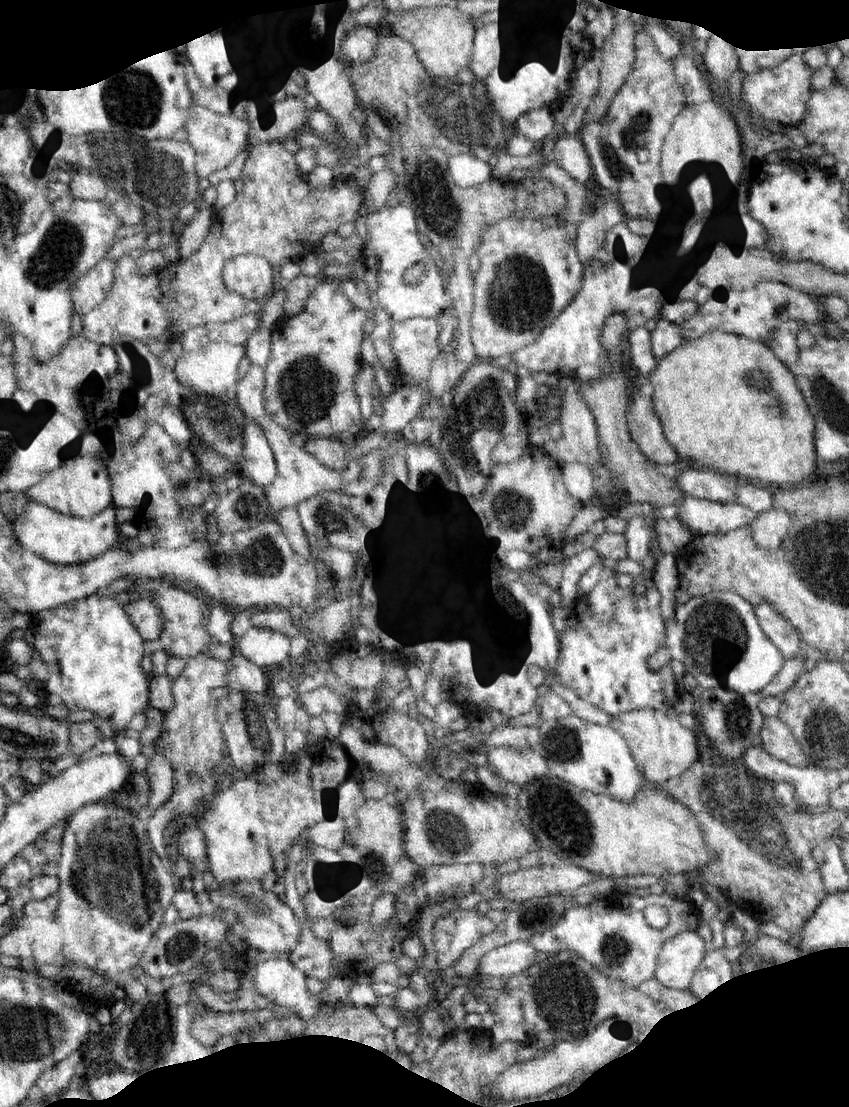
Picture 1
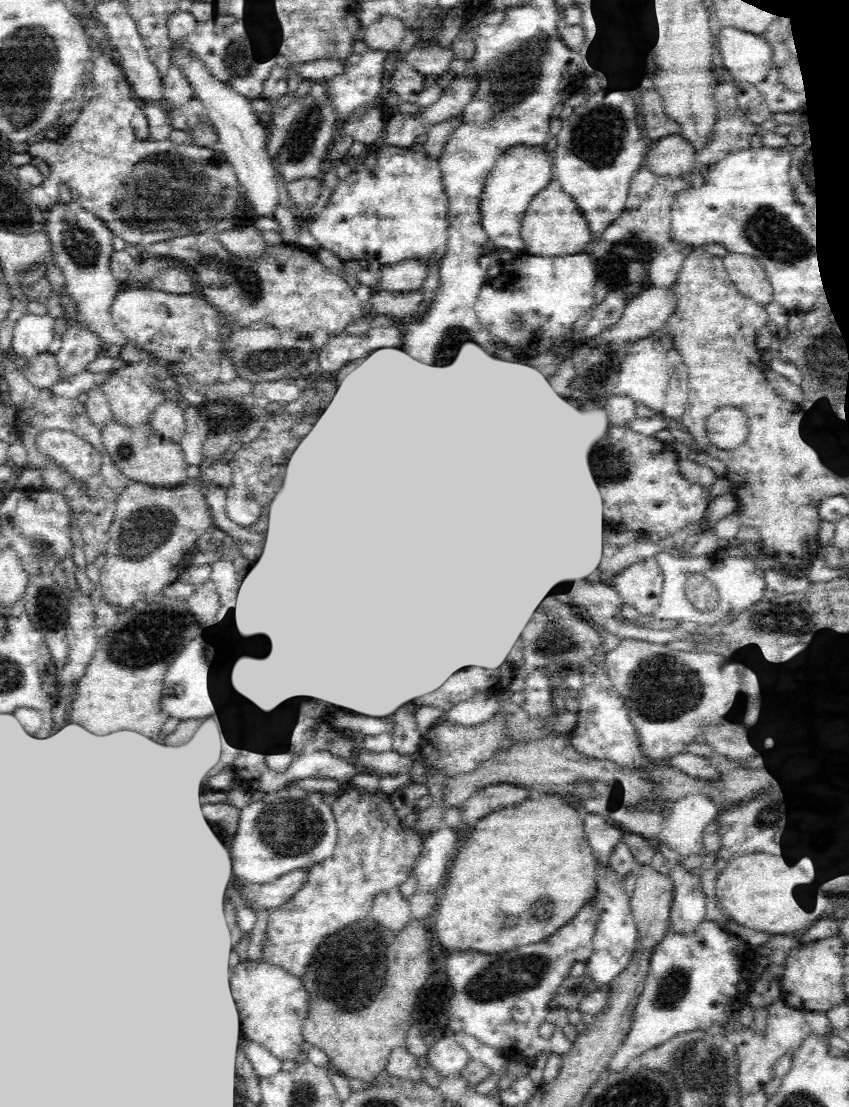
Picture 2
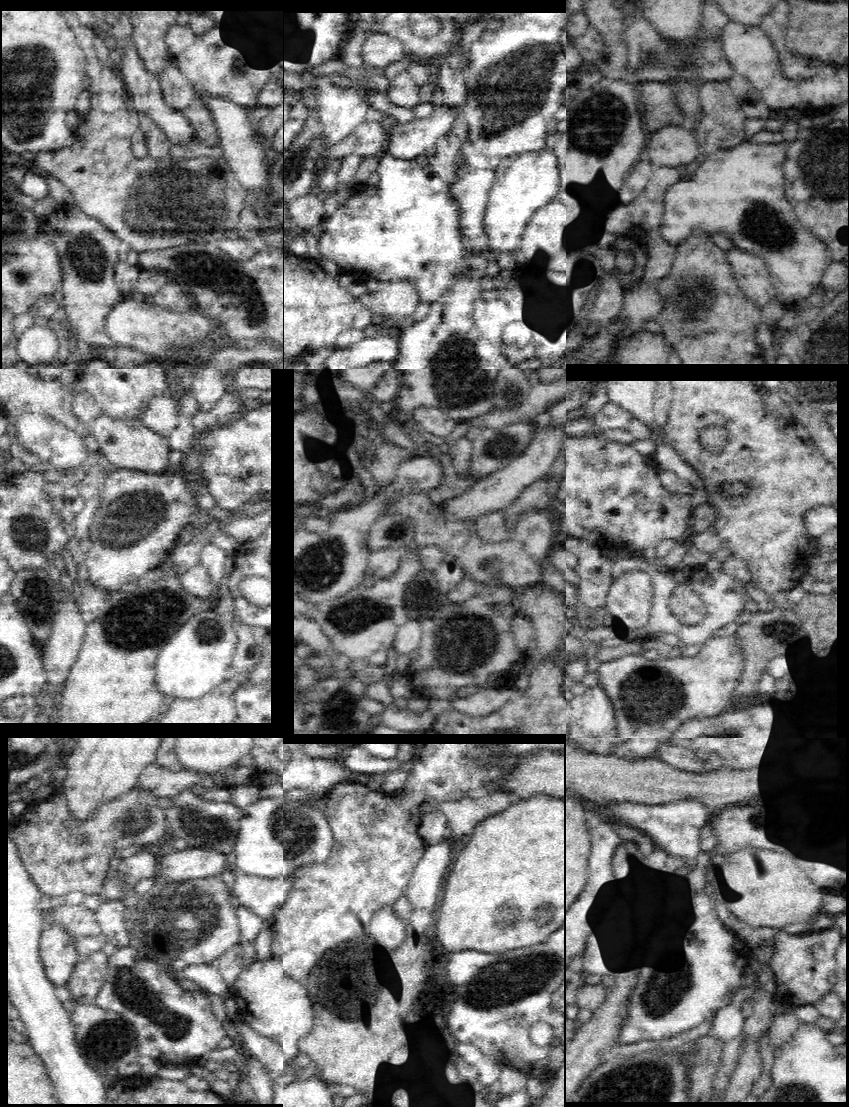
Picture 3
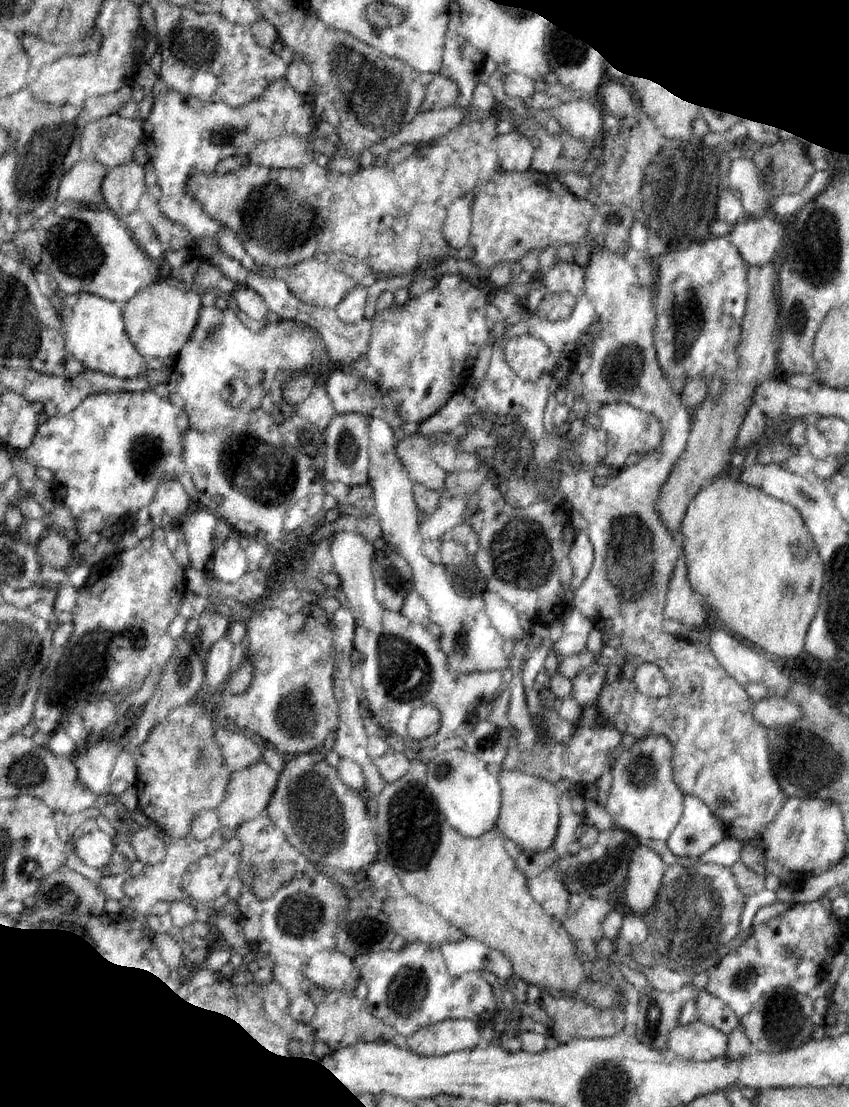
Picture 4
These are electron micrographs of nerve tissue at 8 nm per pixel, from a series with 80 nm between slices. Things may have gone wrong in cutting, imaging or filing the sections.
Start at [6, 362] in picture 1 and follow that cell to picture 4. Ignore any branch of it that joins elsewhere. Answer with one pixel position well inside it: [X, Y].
[123, 185]

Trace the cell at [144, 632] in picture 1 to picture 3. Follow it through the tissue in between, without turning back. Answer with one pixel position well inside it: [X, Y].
[395, 300]

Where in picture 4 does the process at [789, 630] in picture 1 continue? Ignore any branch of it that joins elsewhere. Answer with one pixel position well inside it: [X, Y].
[700, 828]

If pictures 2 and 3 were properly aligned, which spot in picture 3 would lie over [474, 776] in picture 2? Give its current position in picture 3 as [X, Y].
[472, 782]

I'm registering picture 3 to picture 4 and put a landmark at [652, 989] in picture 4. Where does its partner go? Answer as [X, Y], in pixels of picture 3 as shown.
[94, 906]

